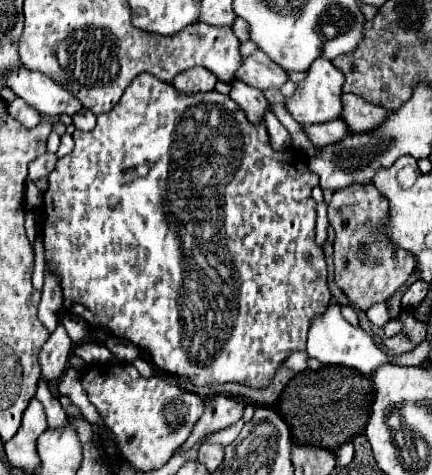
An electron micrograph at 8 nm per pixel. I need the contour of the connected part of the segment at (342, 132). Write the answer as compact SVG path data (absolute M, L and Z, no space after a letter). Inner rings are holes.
M341 119L323 123L323 125L309 125L309 127L303 127L303 129L305 129L307 137L311 139L311 143L313 143L315 147L335 145L337 141L343 141L343 139L349 137L349 133L351 133Z

